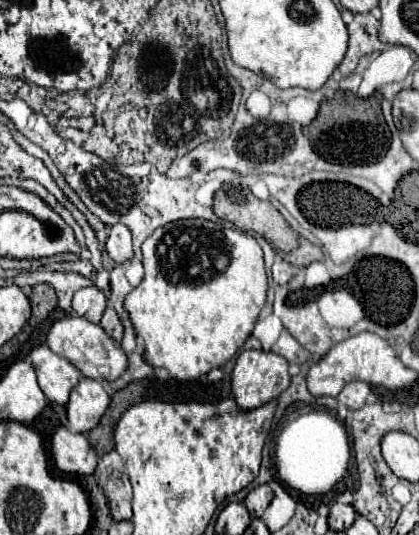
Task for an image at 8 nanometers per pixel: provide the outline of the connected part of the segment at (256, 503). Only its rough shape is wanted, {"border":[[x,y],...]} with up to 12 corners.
{"border":[[270,485],[254,487],[244,503],[250,517],[262,517],[272,501]]}

